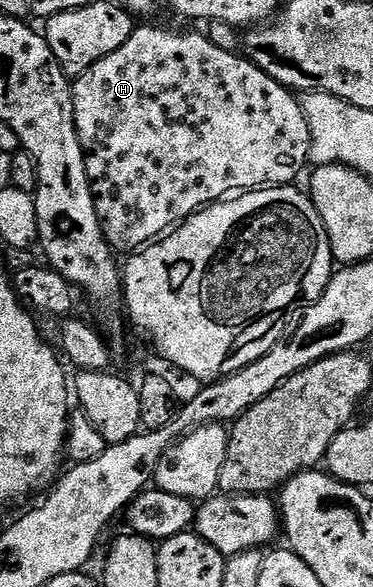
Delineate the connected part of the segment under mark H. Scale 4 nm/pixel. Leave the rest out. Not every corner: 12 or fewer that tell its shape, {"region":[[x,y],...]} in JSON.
{"region":[[134,27],[72,81],[109,247],[310,163],[300,99]]}

